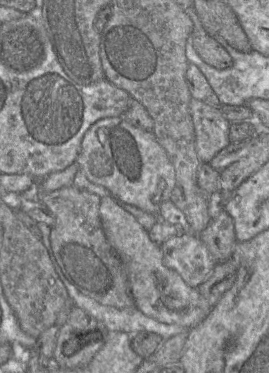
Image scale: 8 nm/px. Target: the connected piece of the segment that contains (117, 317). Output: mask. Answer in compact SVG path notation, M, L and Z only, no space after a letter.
M37 223L37 227L40 231L40 240L43 243L44 247L47 250L49 259L51 261L51 264L60 279L60 281L63 283L65 289L67 290L69 299L74 303L75 306L81 308L91 316L93 316L95 319L97 319L99 322L101 322L109 331L120 331L128 334L136 334L140 331L148 331L153 332L161 336L163 340L167 340L170 337L177 335L179 333L182 333L185 329L184 327L176 324L167 324L160 321L157 321L156 319L153 319L151 317L148 317L144 313L142 313L140 310L138 310L136 307L128 307L128 308L122 308L118 309L115 307L102 305L95 301L94 299L83 295L80 293L63 275L60 267L58 266L55 257L53 255L51 245L50 245L50 230L51 228L47 226L45 223Z

